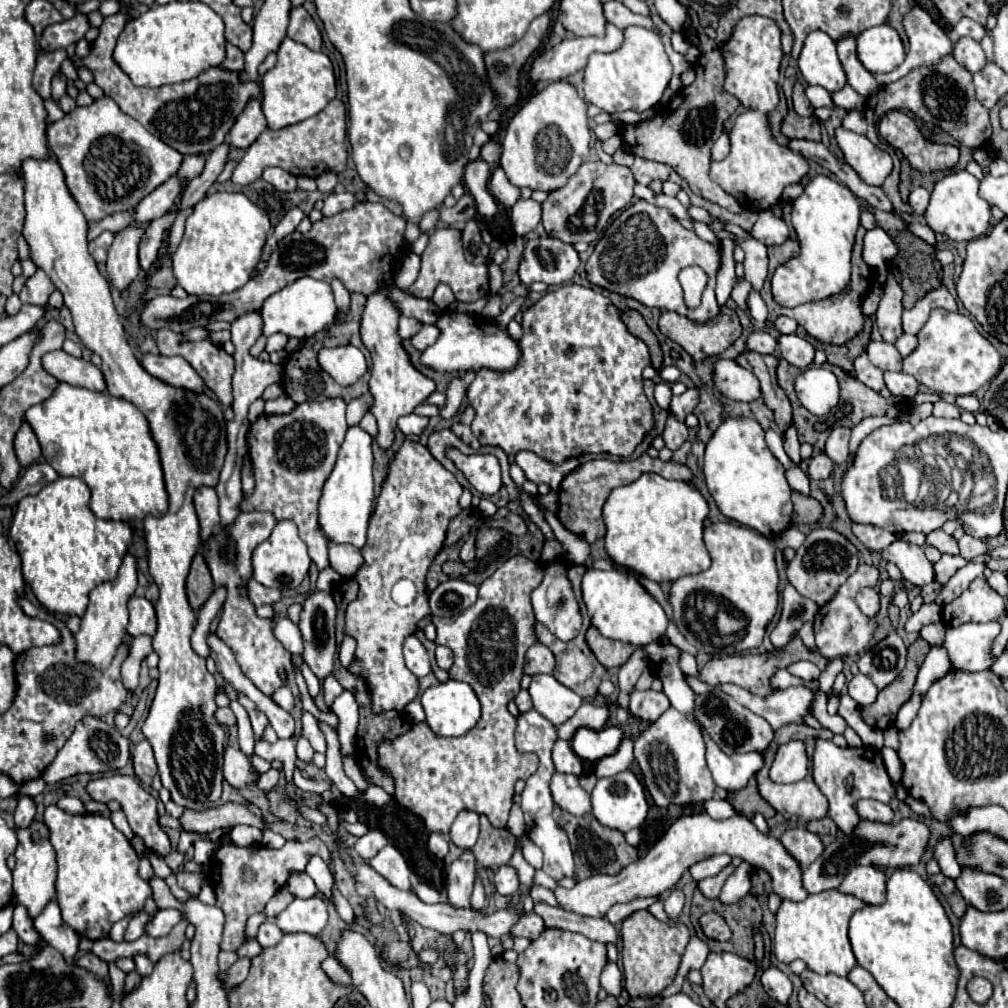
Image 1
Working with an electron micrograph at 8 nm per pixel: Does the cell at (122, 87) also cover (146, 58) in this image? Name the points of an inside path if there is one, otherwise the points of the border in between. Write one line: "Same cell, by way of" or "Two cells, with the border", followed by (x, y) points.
Two cells, with the border (126, 25), (123, 31), (121, 31), (113, 51), (114, 62), (121, 68), (121, 71), (126, 73), (136, 86), (159, 88), (168, 84), (178, 83)

